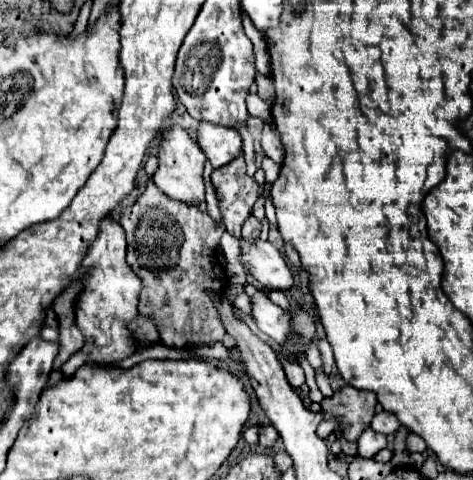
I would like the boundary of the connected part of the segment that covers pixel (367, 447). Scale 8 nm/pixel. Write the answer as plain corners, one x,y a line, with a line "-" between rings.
365,429
357,441
357,455
359,457
373,457
377,451
387,447
387,437
381,433
375,433
373,429

